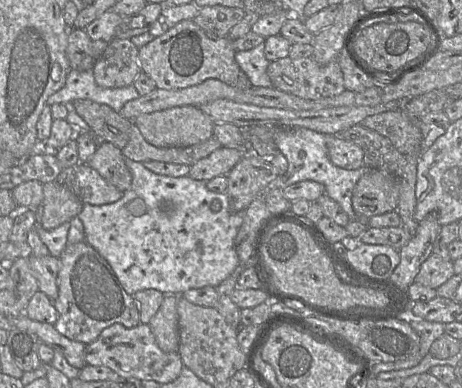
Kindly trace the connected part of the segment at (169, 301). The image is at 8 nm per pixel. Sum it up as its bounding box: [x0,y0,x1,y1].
[149,294,181,353]

